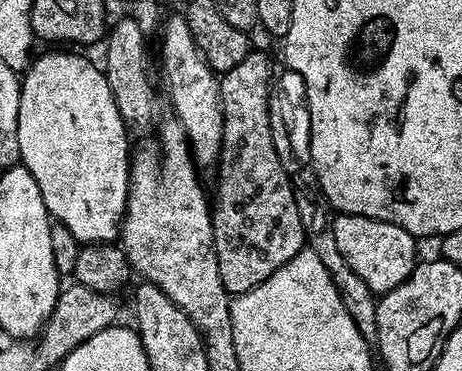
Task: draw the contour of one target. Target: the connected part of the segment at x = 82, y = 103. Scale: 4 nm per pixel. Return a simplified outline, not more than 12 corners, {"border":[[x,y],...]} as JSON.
{"border":[[103,67],[21,75],[18,156],[51,219],[113,243],[132,145]]}

